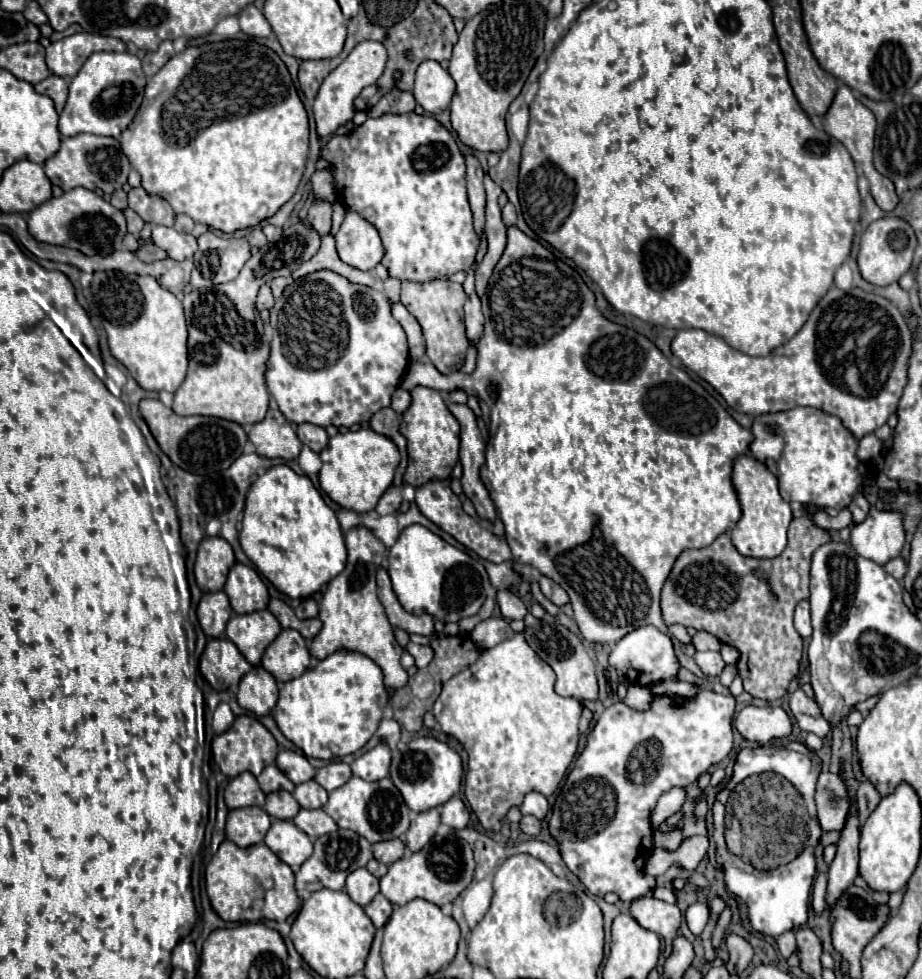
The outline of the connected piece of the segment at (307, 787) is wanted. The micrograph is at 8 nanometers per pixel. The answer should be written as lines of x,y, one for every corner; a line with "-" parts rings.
314,779
296,785
294,797
302,809
320,809
328,801
328,793
322,785
318,785

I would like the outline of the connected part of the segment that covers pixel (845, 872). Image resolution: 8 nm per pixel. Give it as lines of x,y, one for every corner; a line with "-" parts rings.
856,807
850,811
846,827
842,829
842,837
838,843
838,853
828,869
828,887
826,887
826,903
832,909
842,893
854,883
858,875
858,811

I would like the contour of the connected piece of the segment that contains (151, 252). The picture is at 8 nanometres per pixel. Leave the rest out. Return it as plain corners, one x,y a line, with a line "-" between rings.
142,243
142,245
138,247
138,251
136,251
136,257
142,259
144,263
152,263
152,261
164,259
166,253
164,253
160,247
156,247
154,243

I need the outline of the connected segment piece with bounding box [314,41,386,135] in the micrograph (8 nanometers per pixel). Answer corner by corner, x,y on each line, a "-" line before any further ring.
364,41
356,45
356,49
324,79
318,97
314,101
314,119
318,127
318,135
332,135
340,125
354,117
354,99
356,95
370,83
374,83
386,63
386,49
376,41

